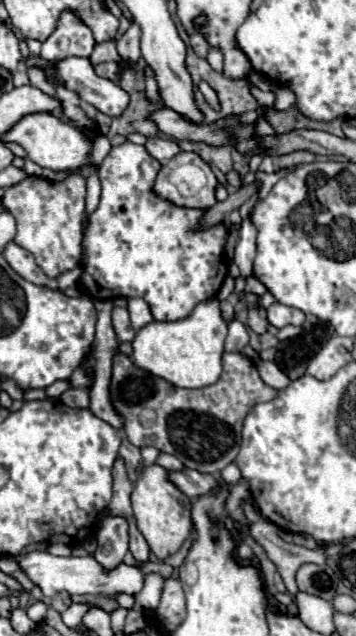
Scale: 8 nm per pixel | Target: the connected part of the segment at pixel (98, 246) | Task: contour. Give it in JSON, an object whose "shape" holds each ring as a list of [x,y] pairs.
{"shape":[[[126,141],[110,149],[100,167],[100,203],[96,211],[88,215],[88,225],[82,231],[82,275],[78,279],[78,287],[92,299],[100,301],[116,297],[142,297],[156,321],[178,321],[188,317],[200,301],[216,297],[224,281],[224,273],[220,269],[228,269],[224,261],[228,229],[224,223],[212,229],[202,229],[198,221],[204,211],[176,207],[156,197],[152,193],[152,185],[158,171],[160,163],[142,145]]]}

